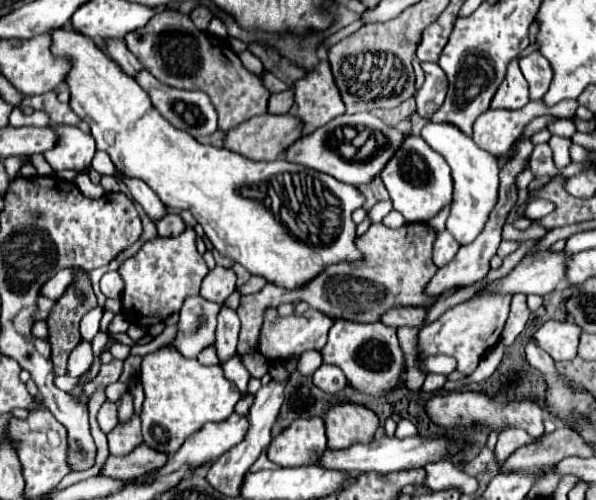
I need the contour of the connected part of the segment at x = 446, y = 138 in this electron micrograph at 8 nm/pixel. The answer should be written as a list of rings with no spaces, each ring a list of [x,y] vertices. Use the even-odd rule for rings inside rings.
[[[429,122],[421,130],[421,138],[445,158],[445,162],[451,166],[453,182],[455,182],[455,192],[453,192],[453,202],[451,202],[451,212],[447,218],[447,230],[455,236],[459,244],[469,244],[473,242],[479,232],[483,230],[489,212],[497,204],[497,188],[499,188],[499,162],[495,156],[487,154],[481,150],[471,138],[465,134],[459,134],[455,126],[447,124],[433,124]]]

